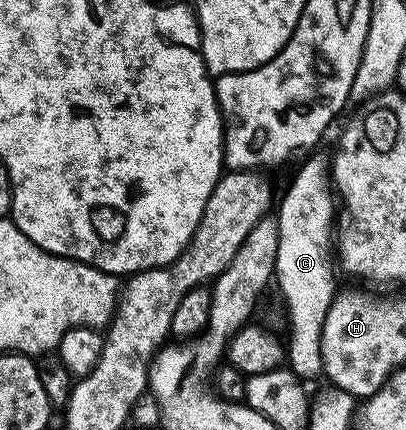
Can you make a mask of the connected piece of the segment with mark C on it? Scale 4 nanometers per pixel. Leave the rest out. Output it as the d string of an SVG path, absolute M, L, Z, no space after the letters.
M321 151L310 153L303 160L305 162L292 178L280 204L278 201L276 212L278 206L279 210L275 219L278 244L273 280L282 293L289 320L290 338L287 338L285 360L292 373L303 382L322 377L321 329L337 293L333 274L333 239L337 208L330 180L330 155Z

